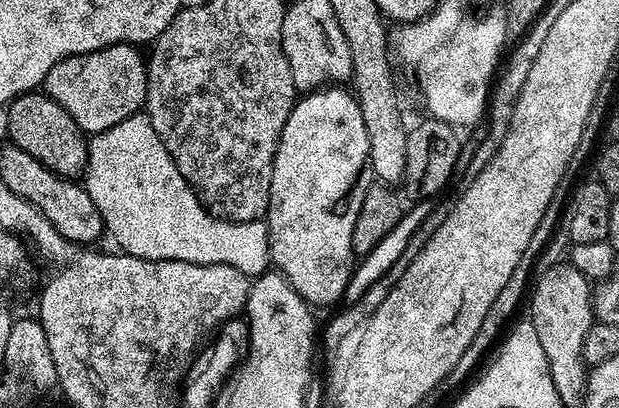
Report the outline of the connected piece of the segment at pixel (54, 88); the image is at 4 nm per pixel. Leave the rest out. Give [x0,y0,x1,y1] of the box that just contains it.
[42,45,148,133]

